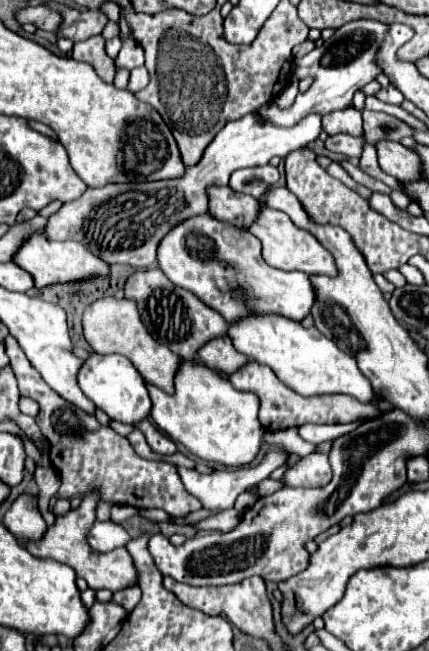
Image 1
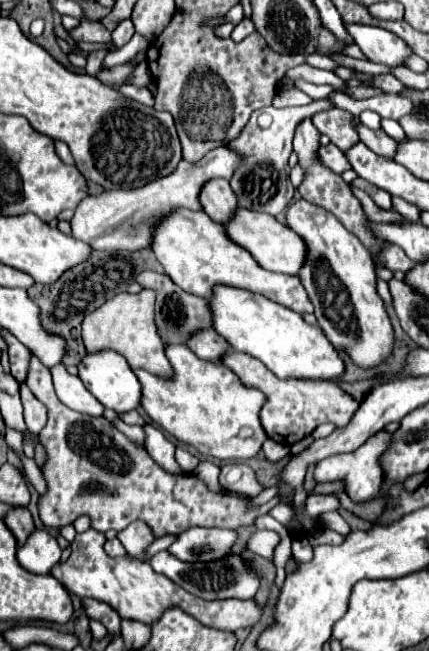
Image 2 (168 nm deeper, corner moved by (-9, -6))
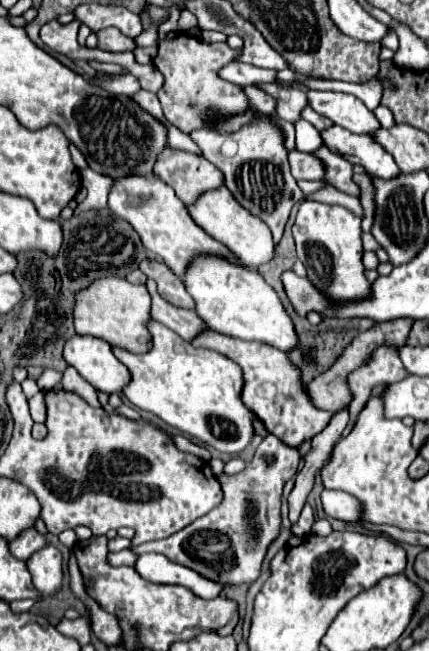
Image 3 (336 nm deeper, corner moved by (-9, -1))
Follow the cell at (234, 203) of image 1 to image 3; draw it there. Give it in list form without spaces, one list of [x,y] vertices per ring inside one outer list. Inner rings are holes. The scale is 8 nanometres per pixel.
[[[170,148],[156,160],[154,174],[172,186],[184,204],[192,204],[200,194],[224,186],[224,176],[206,158]]]

